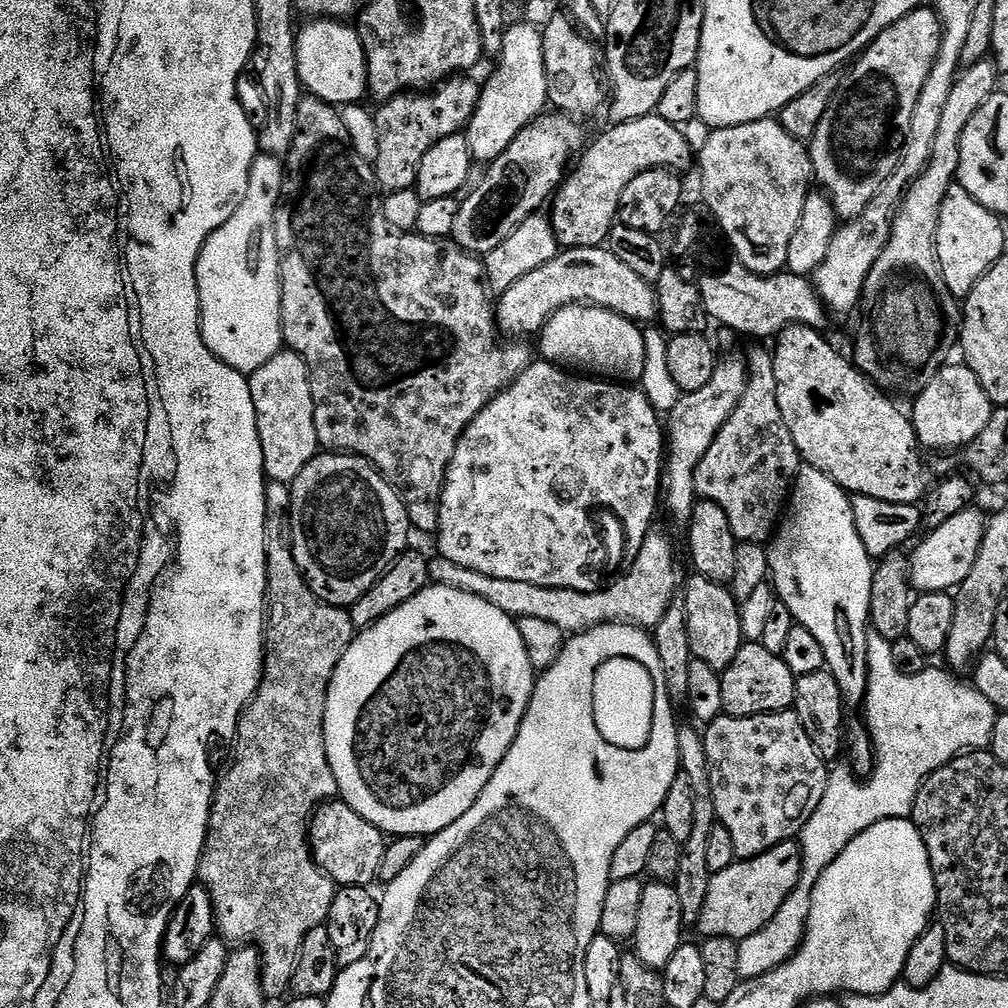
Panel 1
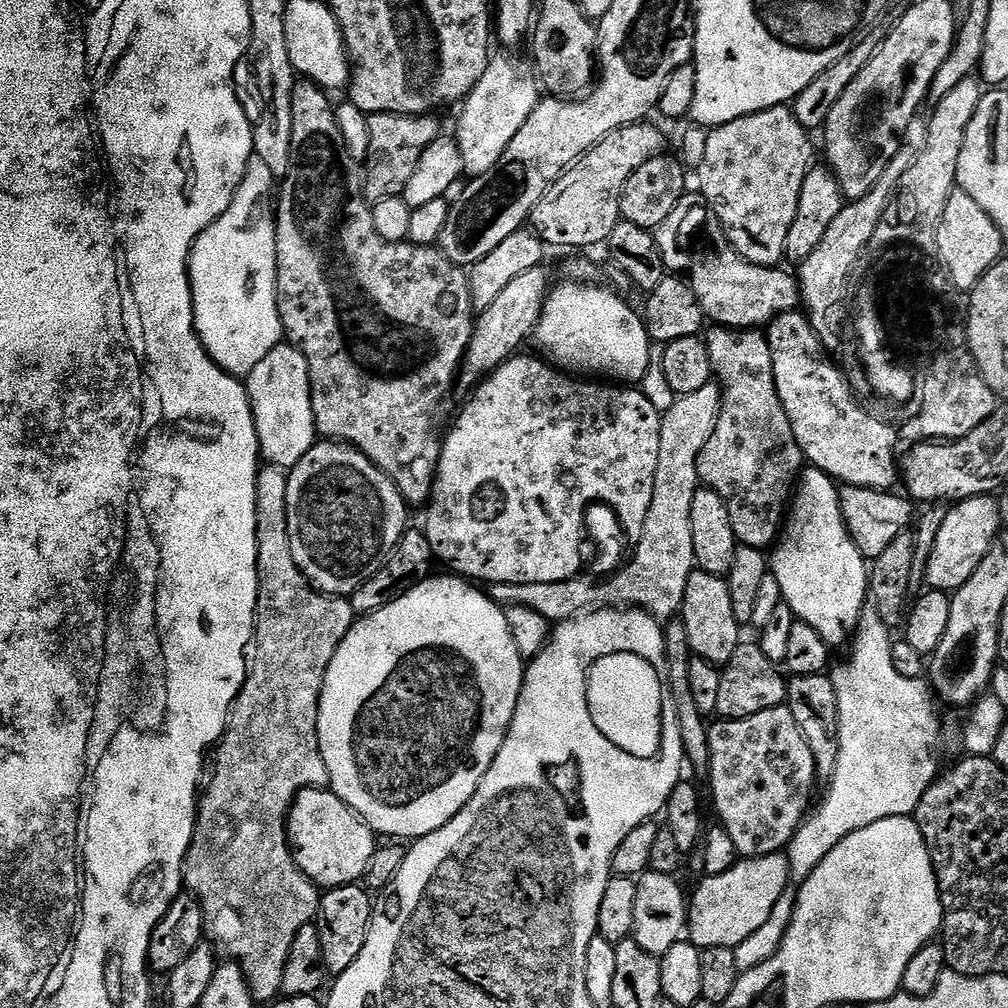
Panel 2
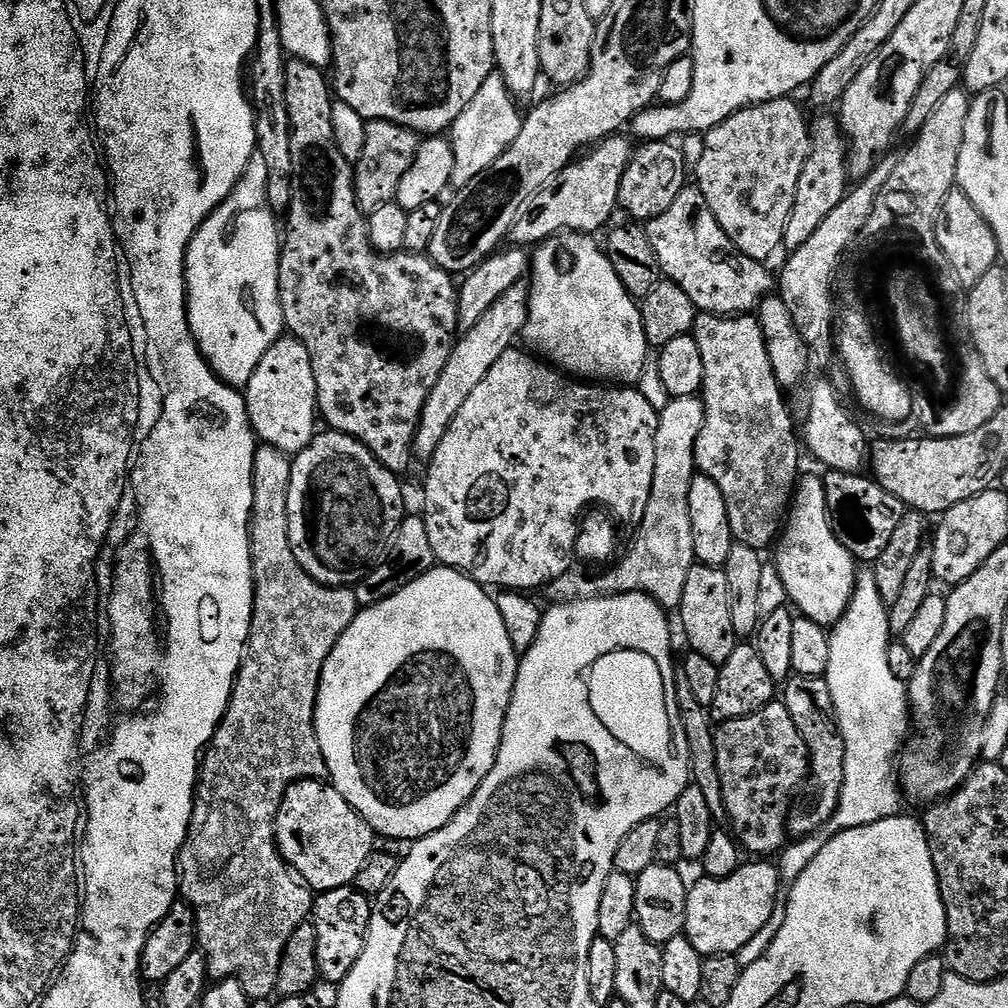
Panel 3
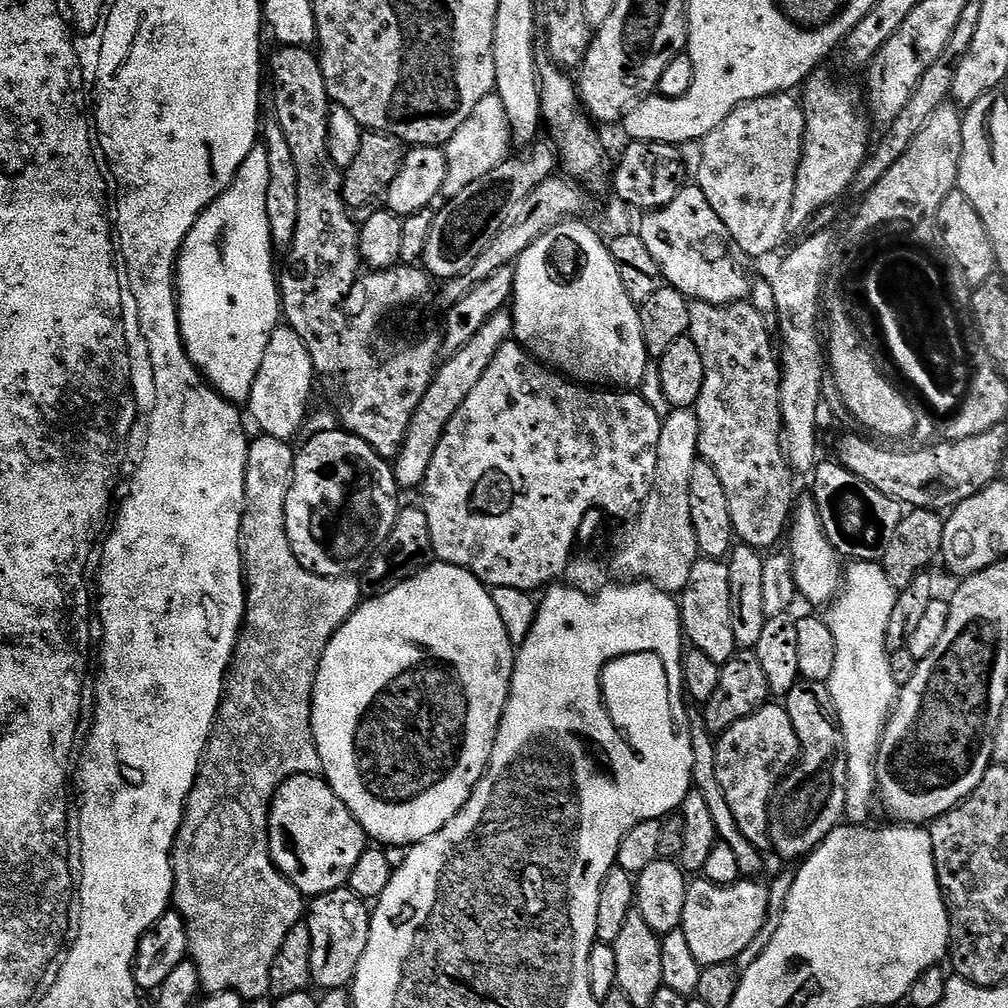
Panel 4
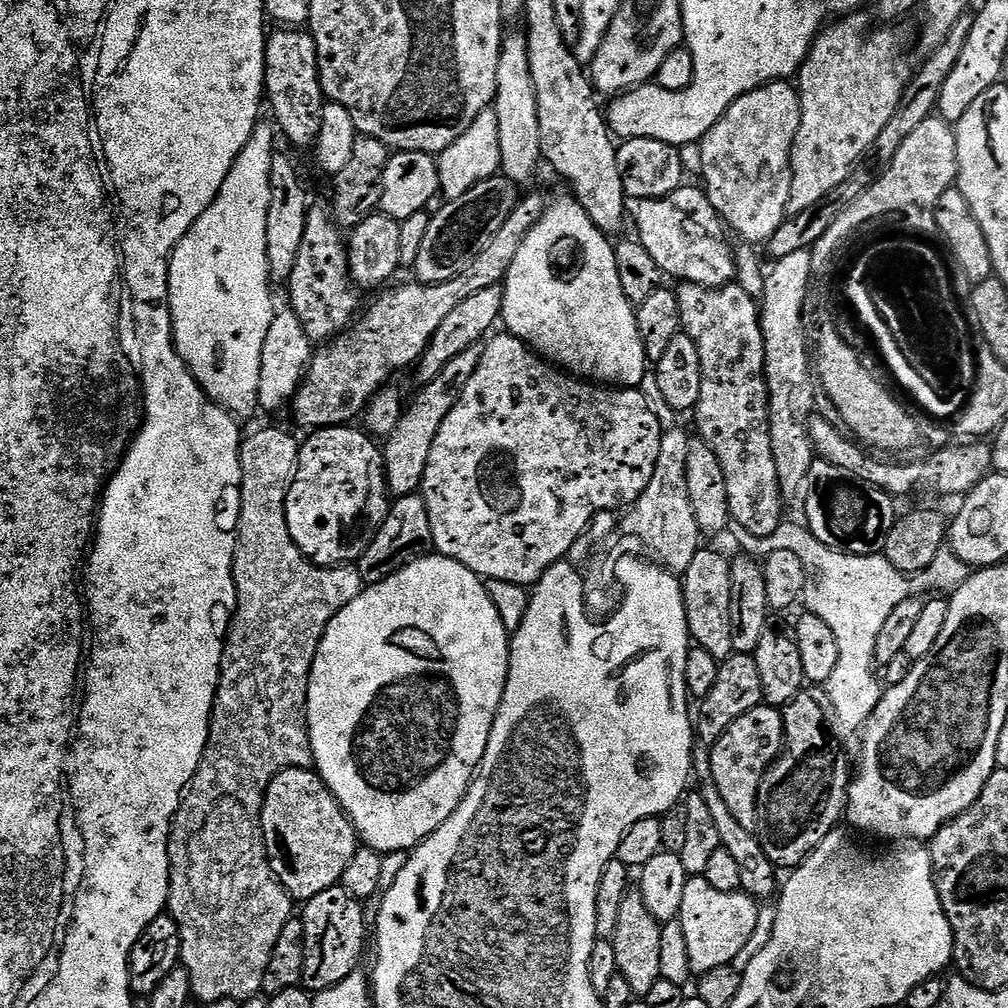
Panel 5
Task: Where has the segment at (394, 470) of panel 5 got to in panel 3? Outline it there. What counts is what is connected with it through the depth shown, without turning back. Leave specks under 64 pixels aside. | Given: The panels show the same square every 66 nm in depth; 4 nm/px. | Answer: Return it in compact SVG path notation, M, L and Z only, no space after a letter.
M527 279L520 280L478 322L473 328L467 329L457 339L456 345L452 347L452 354L446 364L446 370L442 372L442 378L438 378L438 383L434 390L430 392L430 398L426 400L426 406L420 415L416 437L412 443L412 454L417 461L427 462L434 458L438 450L438 445L442 443L442 438L446 438L446 430L450 430L450 422L458 415L458 410L470 398L470 393L482 383L482 378L490 374L490 368L502 358L502 354L513 351L512 344L518 338L523 337L524 328L528 324L528 294L530 284Z

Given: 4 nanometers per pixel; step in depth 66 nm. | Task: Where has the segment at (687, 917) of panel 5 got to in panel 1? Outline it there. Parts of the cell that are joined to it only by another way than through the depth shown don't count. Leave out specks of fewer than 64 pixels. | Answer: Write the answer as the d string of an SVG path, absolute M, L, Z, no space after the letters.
M787 840L752 860L737 860L726 866L726 870L713 872L709 878L709 890L705 905L700 912L698 930L701 937L717 936L737 942L758 934L774 914L786 902L790 890L798 886L798 874L802 874L800 845L796 840Z

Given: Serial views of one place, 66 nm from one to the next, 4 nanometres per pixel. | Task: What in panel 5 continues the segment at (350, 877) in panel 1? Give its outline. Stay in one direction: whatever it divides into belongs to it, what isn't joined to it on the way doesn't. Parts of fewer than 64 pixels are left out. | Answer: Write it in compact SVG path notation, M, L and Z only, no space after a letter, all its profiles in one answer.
M287 768L268 783L260 815L260 828L264 832L264 849L268 852L270 866L296 902L307 902L314 898L314 894L322 894L322 890L337 887L342 878L342 870L346 870L346 862L354 858L358 847L352 819L345 814L344 807L336 801L319 775L306 768Z

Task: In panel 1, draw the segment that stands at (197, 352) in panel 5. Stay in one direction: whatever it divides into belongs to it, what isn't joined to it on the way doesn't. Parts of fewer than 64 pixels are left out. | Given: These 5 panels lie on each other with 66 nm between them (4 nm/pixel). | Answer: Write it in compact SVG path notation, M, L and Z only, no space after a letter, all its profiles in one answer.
M276 154L257 155L242 206L205 242L196 263L200 295L200 333L206 346L226 366L251 374L282 351L280 259L274 234L276 206L284 188L285 165Z

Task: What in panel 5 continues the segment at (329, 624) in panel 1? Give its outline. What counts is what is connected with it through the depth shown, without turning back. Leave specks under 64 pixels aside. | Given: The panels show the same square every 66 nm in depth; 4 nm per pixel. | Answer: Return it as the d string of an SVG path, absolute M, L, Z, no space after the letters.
M260 428L253 436L245 435L240 446L240 465L242 478L238 495L240 495L240 525L234 528L236 538L236 557L232 563L232 573L236 583L236 611L232 613L232 622L228 626L228 637L224 640L224 653L220 663L220 681L216 687L216 697L212 703L212 717L208 727L208 741L204 747L202 758L198 762L198 770L192 776L187 789L180 801L180 809L172 820L172 829L168 835L168 902L167 915L174 918L180 935L180 964L190 976L190 990L192 1000L201 1000L204 1006L210 1006L219 1000L234 1000L243 1002L251 996L257 995L262 989L262 978L266 974L266 966L270 966L270 953L278 942L278 934L282 934L282 926L293 919L294 901L292 895L282 886L282 882L274 874L268 861L268 852L264 849L264 832L260 828L260 815L264 805L264 795L268 783L282 770L287 768L311 769L312 743L308 733L308 683L314 666L314 658L318 654L320 639L330 621L358 594L364 591L366 585L360 576L360 569L355 563L337 564L335 568L320 568L317 564L307 560L298 550L294 538L290 538L290 530L284 513L284 500L296 477L296 463L300 457L300 444L288 432L280 428Z

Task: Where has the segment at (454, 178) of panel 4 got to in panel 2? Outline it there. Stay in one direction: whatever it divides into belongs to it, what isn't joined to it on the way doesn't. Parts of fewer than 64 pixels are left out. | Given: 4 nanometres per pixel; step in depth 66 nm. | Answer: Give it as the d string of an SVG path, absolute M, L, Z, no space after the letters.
M493 55L489 59L486 74L477 82L476 89L459 109L460 121L454 131L456 145L462 154L465 177L481 176L486 174L486 170L494 170L502 154L506 154L506 146L510 146L518 130L526 126L526 118L530 118L542 99L537 81L529 76L508 56Z

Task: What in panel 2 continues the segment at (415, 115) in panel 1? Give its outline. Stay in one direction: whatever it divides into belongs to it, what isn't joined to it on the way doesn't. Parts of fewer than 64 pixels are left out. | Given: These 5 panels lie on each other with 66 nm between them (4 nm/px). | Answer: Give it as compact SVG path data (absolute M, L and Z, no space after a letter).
M383 112L368 116L370 126L370 150L368 159L363 161L364 193L369 201L385 200L395 196L403 196L414 169L418 167L418 158L442 134L442 128L435 115L399 116Z

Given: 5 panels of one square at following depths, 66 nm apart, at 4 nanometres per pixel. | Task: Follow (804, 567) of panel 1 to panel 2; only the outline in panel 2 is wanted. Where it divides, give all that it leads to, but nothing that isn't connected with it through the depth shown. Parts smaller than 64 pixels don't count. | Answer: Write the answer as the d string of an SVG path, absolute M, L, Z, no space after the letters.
M808 466L801 471L790 501L790 511L770 552L770 574L778 578L783 603L790 606L793 616L814 626L814 630L818 630L833 649L843 644L845 647L855 636L856 627L860 625L860 613L865 611L868 600L870 568L844 524L837 481L822 470Z

